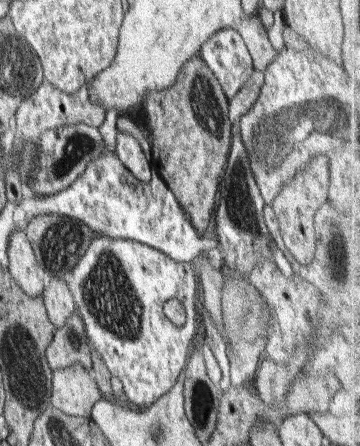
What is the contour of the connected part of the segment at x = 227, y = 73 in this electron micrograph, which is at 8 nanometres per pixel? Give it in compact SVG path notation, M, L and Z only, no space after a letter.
M230 28L209 36L202 45L200 56L228 99L238 94L257 67L241 34Z

